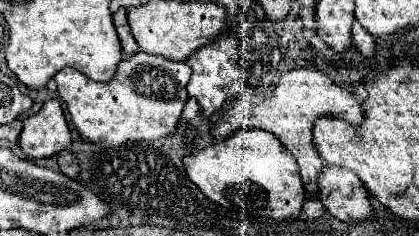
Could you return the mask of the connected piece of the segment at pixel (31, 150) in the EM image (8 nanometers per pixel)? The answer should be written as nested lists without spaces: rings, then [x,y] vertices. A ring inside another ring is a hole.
[[[47,100],[41,112],[23,120],[19,146],[31,160],[51,158],[65,150],[69,144],[71,132],[59,100]]]

